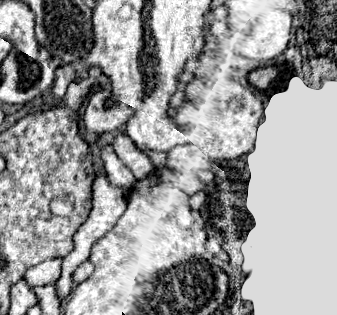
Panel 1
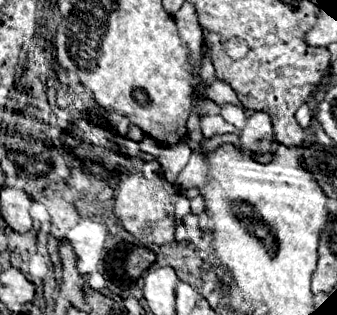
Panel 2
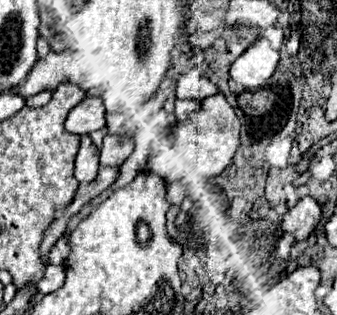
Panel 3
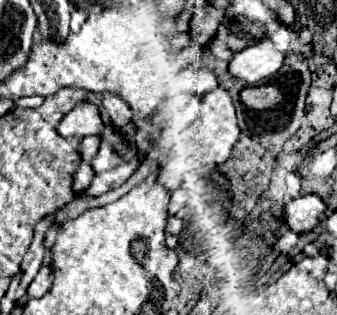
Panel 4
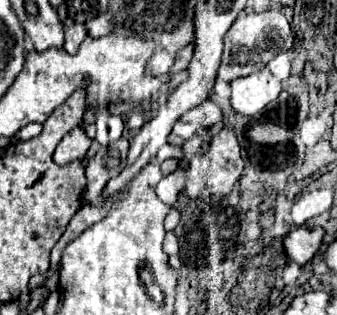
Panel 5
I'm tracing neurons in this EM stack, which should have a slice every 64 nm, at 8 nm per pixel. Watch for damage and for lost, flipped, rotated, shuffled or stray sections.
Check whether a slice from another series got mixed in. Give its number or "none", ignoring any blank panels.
none

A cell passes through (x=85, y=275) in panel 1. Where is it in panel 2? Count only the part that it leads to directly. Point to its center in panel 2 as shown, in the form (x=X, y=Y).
(x=172, y=0)

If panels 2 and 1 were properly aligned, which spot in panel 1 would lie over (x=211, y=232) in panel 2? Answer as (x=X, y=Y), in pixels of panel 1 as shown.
(x=176, y=67)

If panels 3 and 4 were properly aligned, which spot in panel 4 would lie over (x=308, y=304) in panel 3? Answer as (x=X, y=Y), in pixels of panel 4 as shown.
(x=320, y=291)

